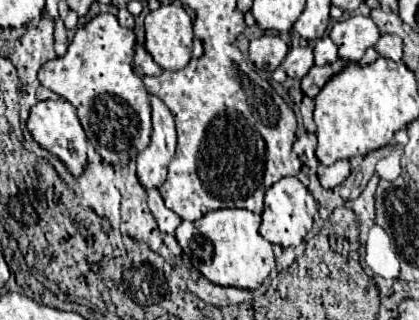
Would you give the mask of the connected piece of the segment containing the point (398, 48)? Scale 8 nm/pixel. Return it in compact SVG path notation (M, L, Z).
M384 34L380 36L380 40L376 42L376 52L384 58L390 58L394 62L398 62L402 58L402 38L394 36L394 34Z

